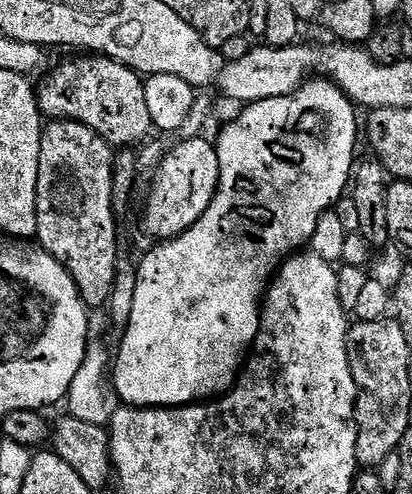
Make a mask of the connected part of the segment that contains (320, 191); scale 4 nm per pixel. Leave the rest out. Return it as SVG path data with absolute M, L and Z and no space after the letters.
M310 77L297 88L296 91L292 91L290 95L283 95L281 97L271 97L270 99L264 99L263 101L255 101L254 103L242 106L241 111L237 115L237 119L233 119L225 128L221 131L221 136L215 139L215 146L217 148L217 156L219 157L219 185L217 186L217 192L215 197L211 201L211 205L207 205L207 213L203 213L203 217L199 217L199 221L195 221L195 225L191 225L191 229L187 229L182 235L175 236L174 239L166 239L158 242L154 251L149 251L145 256L140 256L139 266L137 268L137 284L135 285L135 305L131 305L131 321L129 322L129 328L120 336L121 348L115 351L115 362L111 367L111 386L115 392L116 398L120 400L122 404L131 407L184 407L190 403L196 403L198 401L208 400L210 397L220 397L232 388L236 383L239 372L242 370L243 364L247 359L247 352L252 348L253 342L257 340L257 334L261 328L261 308L263 306L263 296L275 274L280 268L281 264L285 262L286 258L294 253L300 252L301 247L312 240L315 229L319 225L319 221L323 217L323 213L334 210L338 201L346 194L347 188L351 183L351 176L355 170L355 158L353 154L357 151L357 135L359 139L359 119L357 123L357 114L359 114L358 108L347 98L344 93L339 90L336 83L328 77Z

